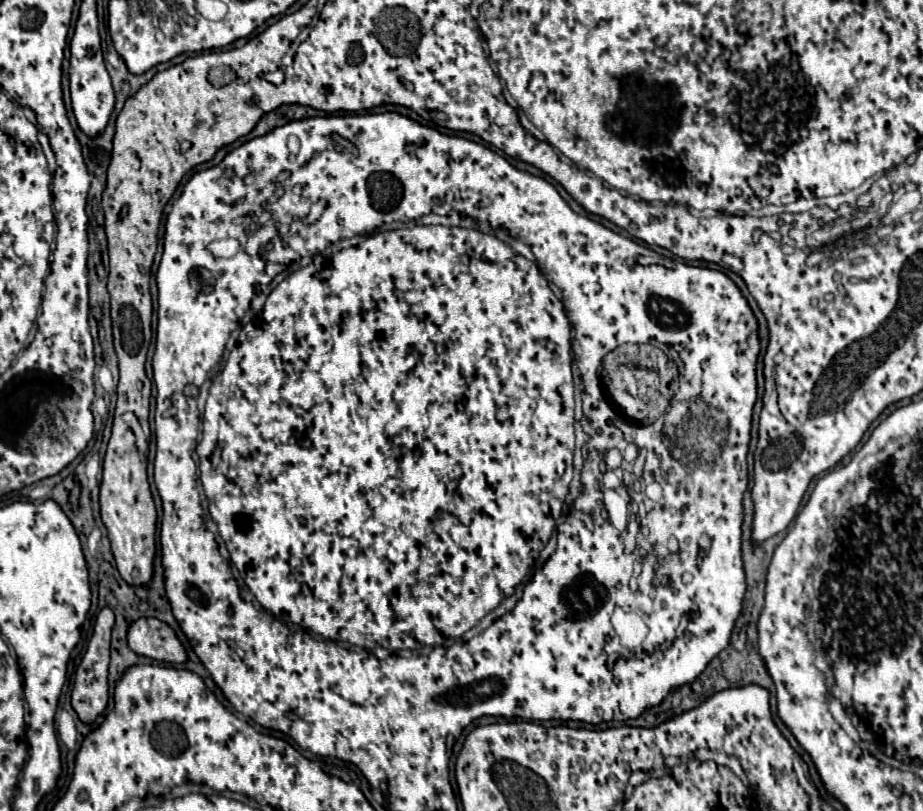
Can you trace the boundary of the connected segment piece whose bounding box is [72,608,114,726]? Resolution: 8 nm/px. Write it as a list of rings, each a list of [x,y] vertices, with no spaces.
[[[104,608],[98,614],[96,628],[90,638],[88,650],[76,670],[76,682],[74,682],[74,690],[72,690],[72,708],[76,710],[78,718],[86,726],[94,724],[94,720],[106,710],[106,704],[108,704],[108,662],[110,662],[110,630],[112,630],[112,626],[114,626],[114,614],[110,608]]]

